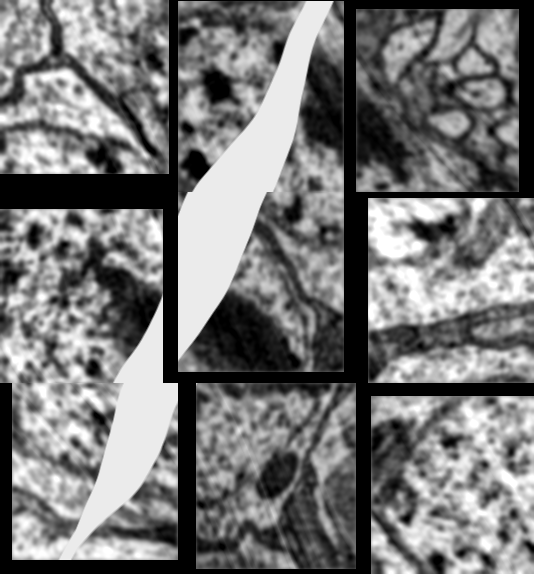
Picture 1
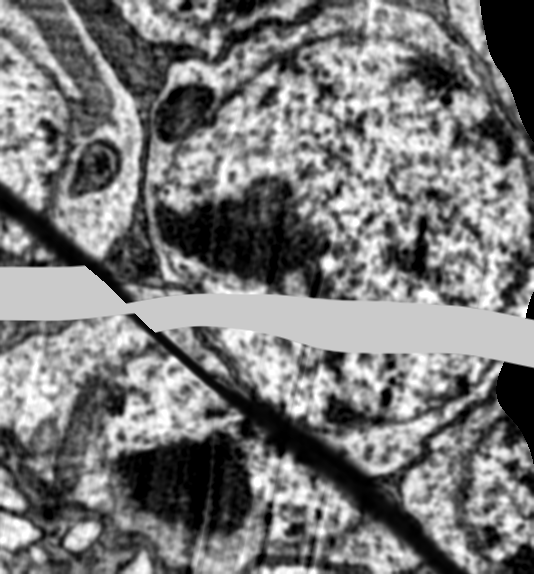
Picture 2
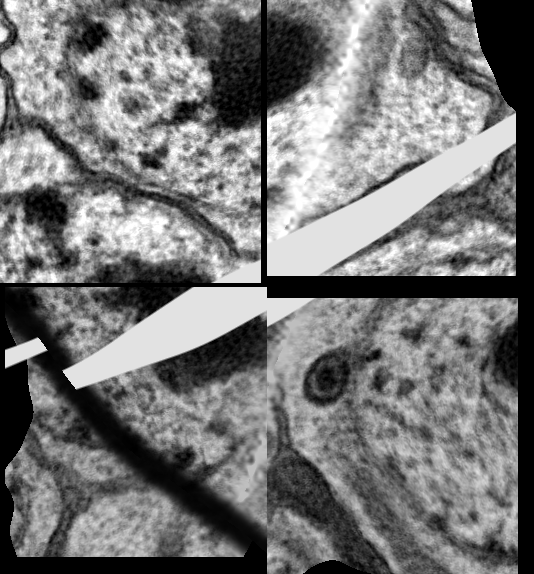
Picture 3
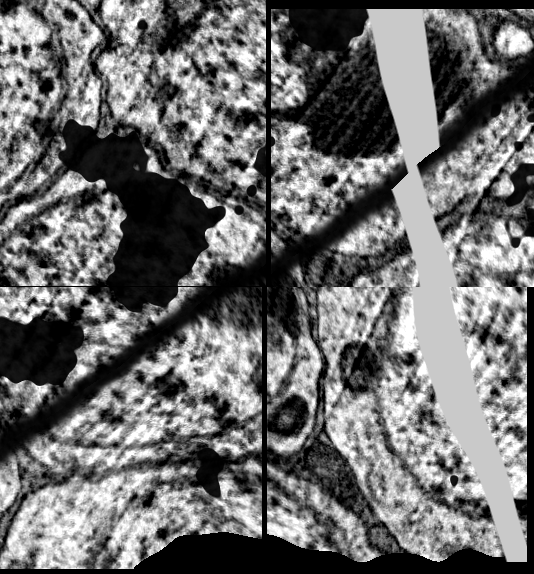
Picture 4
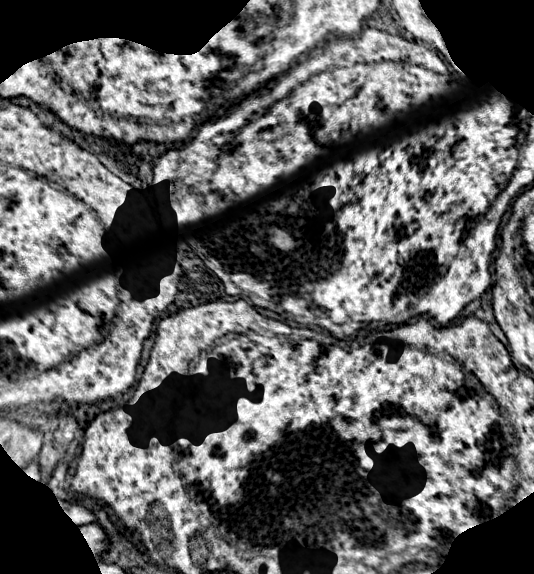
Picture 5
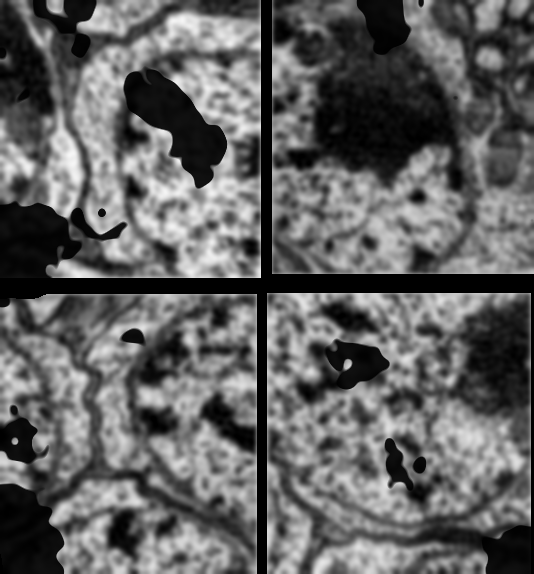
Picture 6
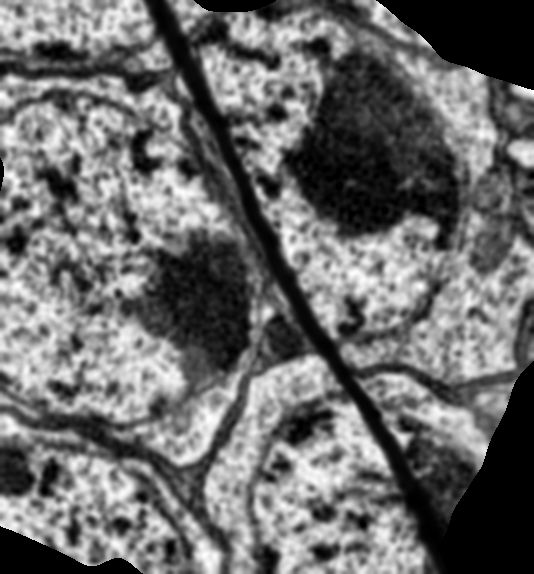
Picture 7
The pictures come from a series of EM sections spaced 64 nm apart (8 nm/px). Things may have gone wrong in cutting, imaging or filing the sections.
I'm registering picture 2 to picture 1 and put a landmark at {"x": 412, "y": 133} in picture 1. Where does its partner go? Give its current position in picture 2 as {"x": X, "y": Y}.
{"x": 124, "y": 497}

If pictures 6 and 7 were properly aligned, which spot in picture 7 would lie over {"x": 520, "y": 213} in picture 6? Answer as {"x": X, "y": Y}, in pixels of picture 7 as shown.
{"x": 473, "y": 318}

